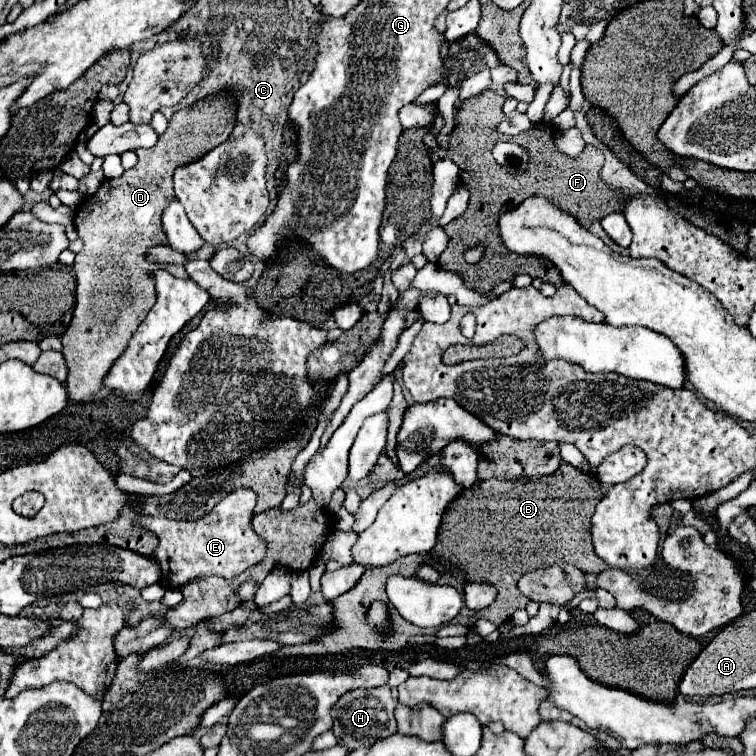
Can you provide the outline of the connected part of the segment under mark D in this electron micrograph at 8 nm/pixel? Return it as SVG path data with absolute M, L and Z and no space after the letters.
M224 91L210 95L188 109L176 111L168 121L168 129L158 137L158 143L150 149L138 151L138 163L130 171L124 171L124 175L118 179L102 181L100 189L92 197L84 199L84 203L78 207L74 225L78 229L84 247L76 253L76 261L72 266L76 278L76 304L72 321L62 335L62 353L68 363L66 387L72 403L88 403L94 399L96 393L104 389L104 377L108 375L114 361L126 351L128 341L132 339L138 325L144 321L152 303L156 301L154 283L148 277L148 273L156 269L168 269L170 273L174 271L174 265L148 263L144 259L144 251L148 247L166 241L166 235L160 227L160 211L164 209L168 197L174 195L172 189L174 169L184 163L196 161L200 155L206 155L214 147L224 143L234 123L236 123L236 105Z

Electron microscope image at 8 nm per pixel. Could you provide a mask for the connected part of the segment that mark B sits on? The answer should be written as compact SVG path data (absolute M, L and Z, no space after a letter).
M564 463L564 475L546 475L544 479L518 479L518 481L502 481L502 479L488 479L476 483L472 489L466 489L466 493L452 503L452 507L444 513L442 525L440 525L440 539L436 547L432 549L434 555L446 557L452 563L456 563L460 569L468 573L472 581L486 581L492 585L498 595L492 605L480 611L472 611L468 607L462 607L460 615L454 619L454 623L472 627L478 619L488 619L496 625L508 621L516 609L524 609L528 599L518 591L518 579L536 569L544 569L550 565L574 565L584 573L602 573L608 569L608 565L596 555L594 545L590 541L590 517L594 515L596 505L604 493L600 491L600 481L584 473L568 463Z

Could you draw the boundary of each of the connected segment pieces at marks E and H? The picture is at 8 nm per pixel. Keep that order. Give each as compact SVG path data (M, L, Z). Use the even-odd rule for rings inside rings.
M236 489L228 493L224 499L220 499L220 503L216 503L210 513L206 513L196 521L174 521L166 517L146 517L146 515L140 517L140 525L148 527L160 539L160 545L152 555L162 569L160 583L166 587L182 587L192 579L200 579L208 575L222 575L232 579L238 577L250 565L260 563L260 559L264 559L264 539L260 539L250 527L254 505L256 505L256 495L250 489Z
M386 685L374 687L374 689L348 691L348 695L342 695L338 703L332 707L332 719L334 719L332 731L338 743L344 743L350 749L358 749L358 747L370 747L378 739L390 737L392 733L396 733L394 707L396 707L394 699Z

